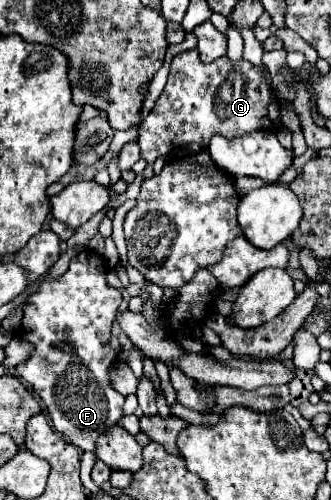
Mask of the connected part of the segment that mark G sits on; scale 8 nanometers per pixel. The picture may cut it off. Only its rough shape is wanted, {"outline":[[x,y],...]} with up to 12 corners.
{"outline":[[196,48],[172,60],[136,140],[152,166],[206,148],[278,130],[262,68]]}

